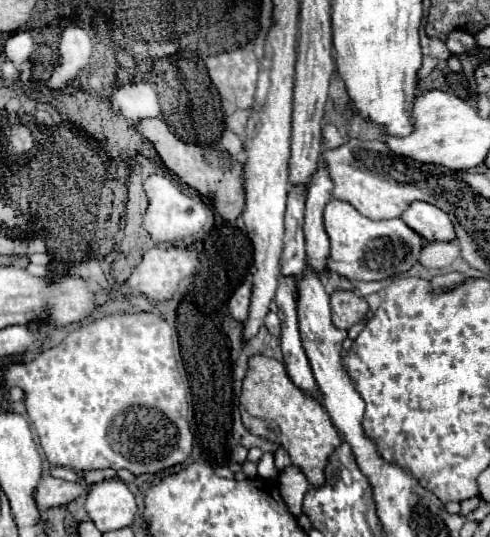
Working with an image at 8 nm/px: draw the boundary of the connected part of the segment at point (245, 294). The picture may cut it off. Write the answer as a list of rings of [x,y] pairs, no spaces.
[[[247,279],[247,283],[241,283],[239,289],[231,295],[231,301],[229,301],[231,317],[243,323],[249,315],[249,303],[251,303],[251,281]]]

